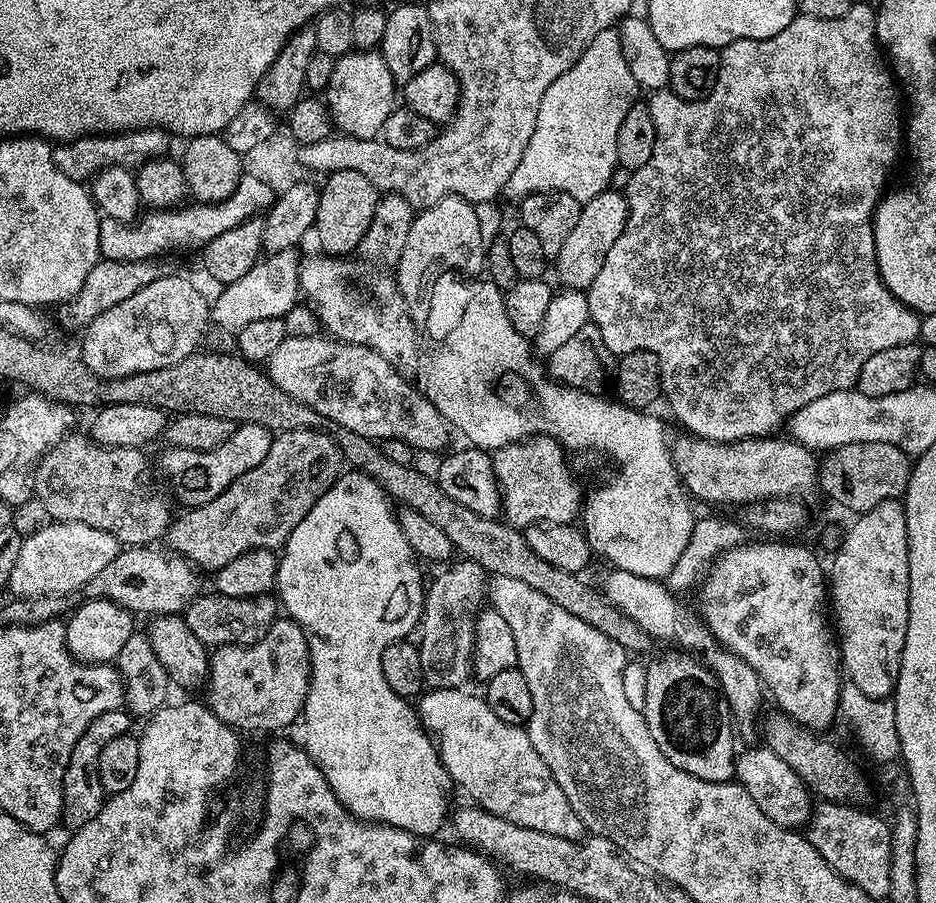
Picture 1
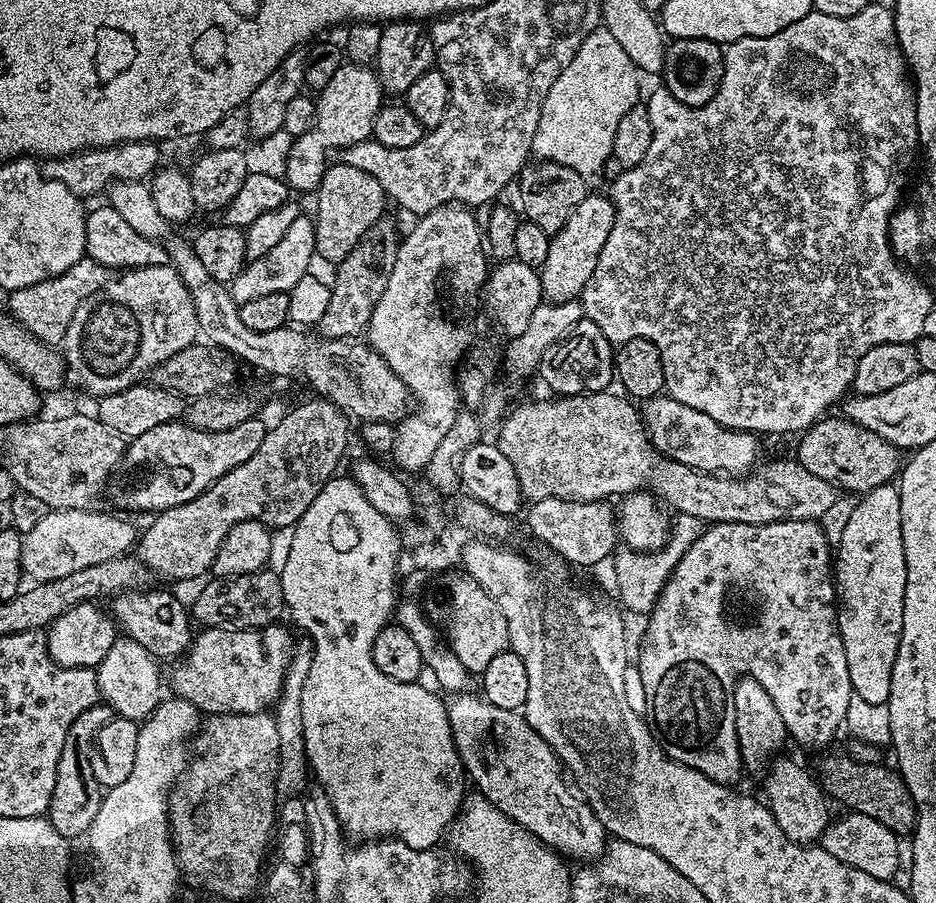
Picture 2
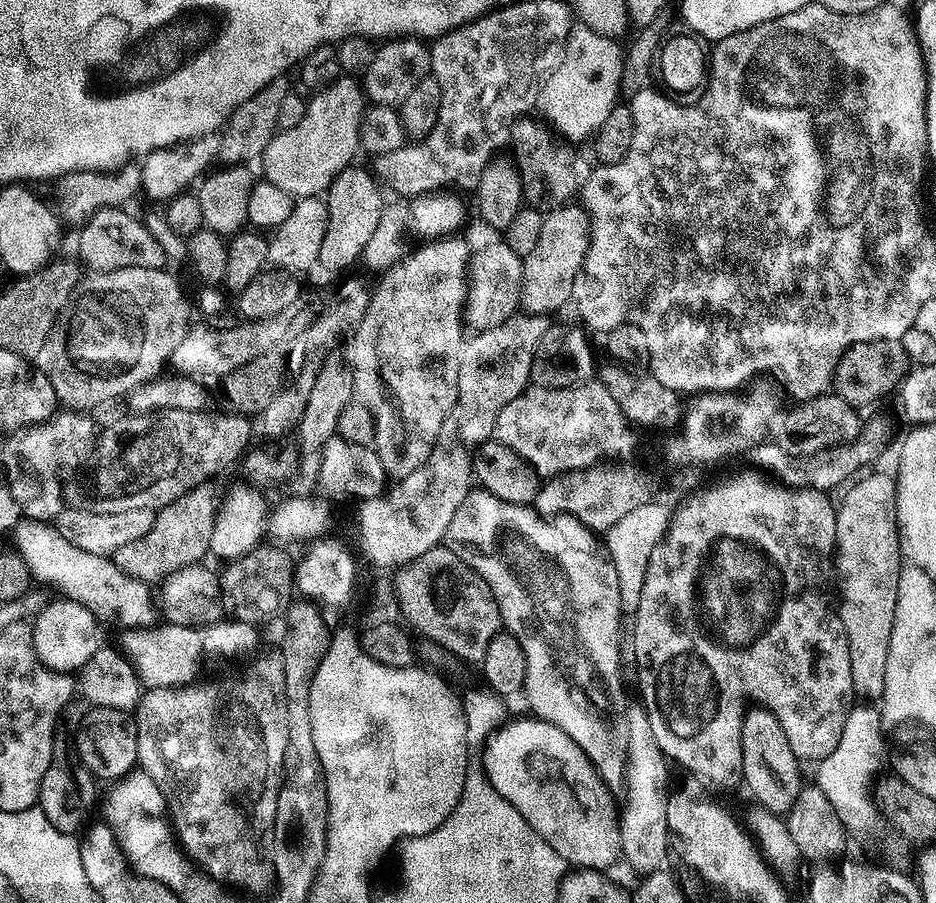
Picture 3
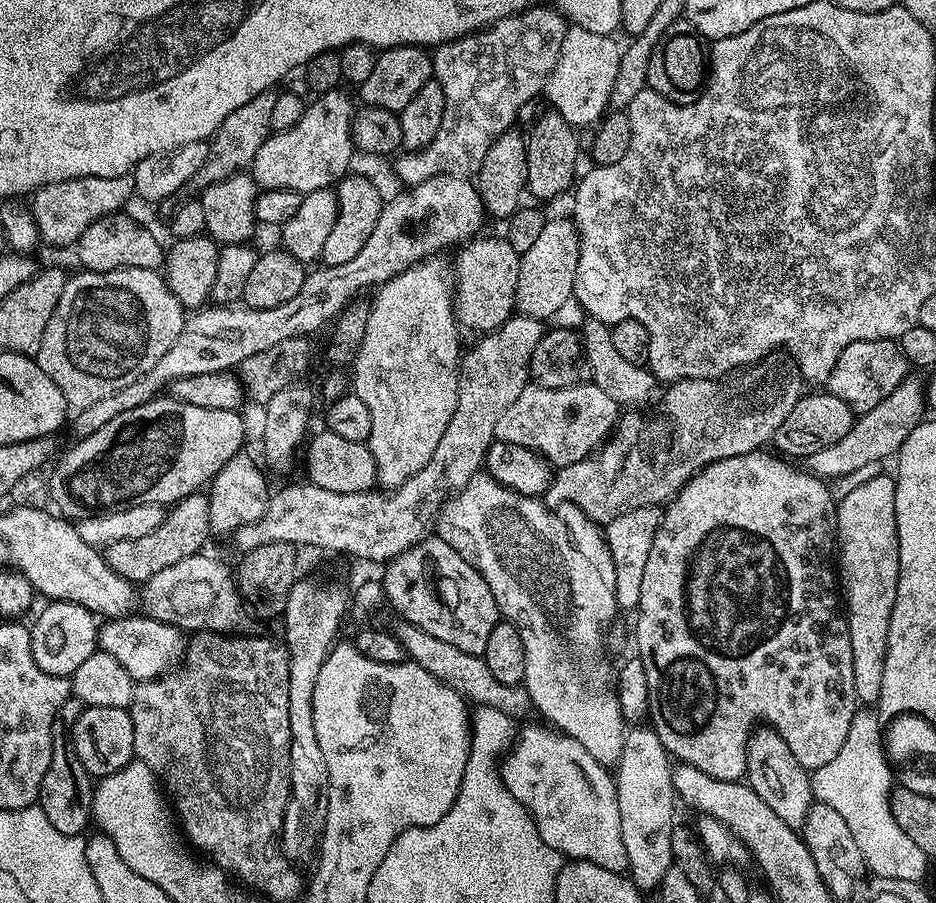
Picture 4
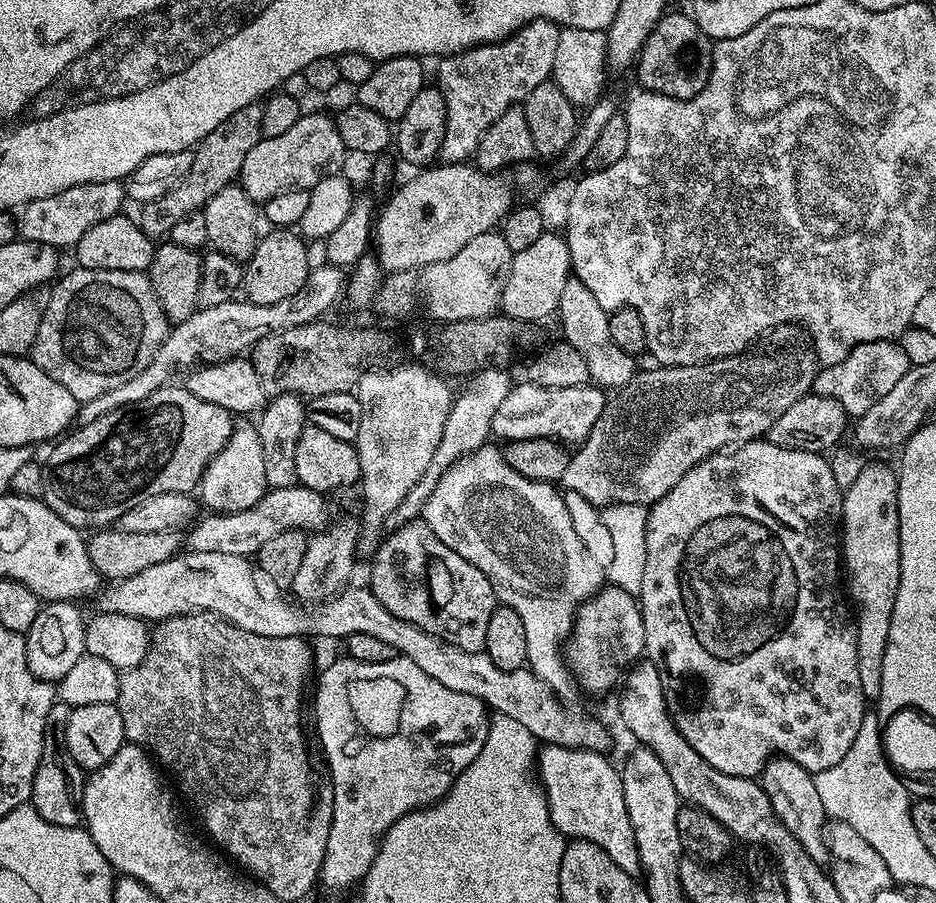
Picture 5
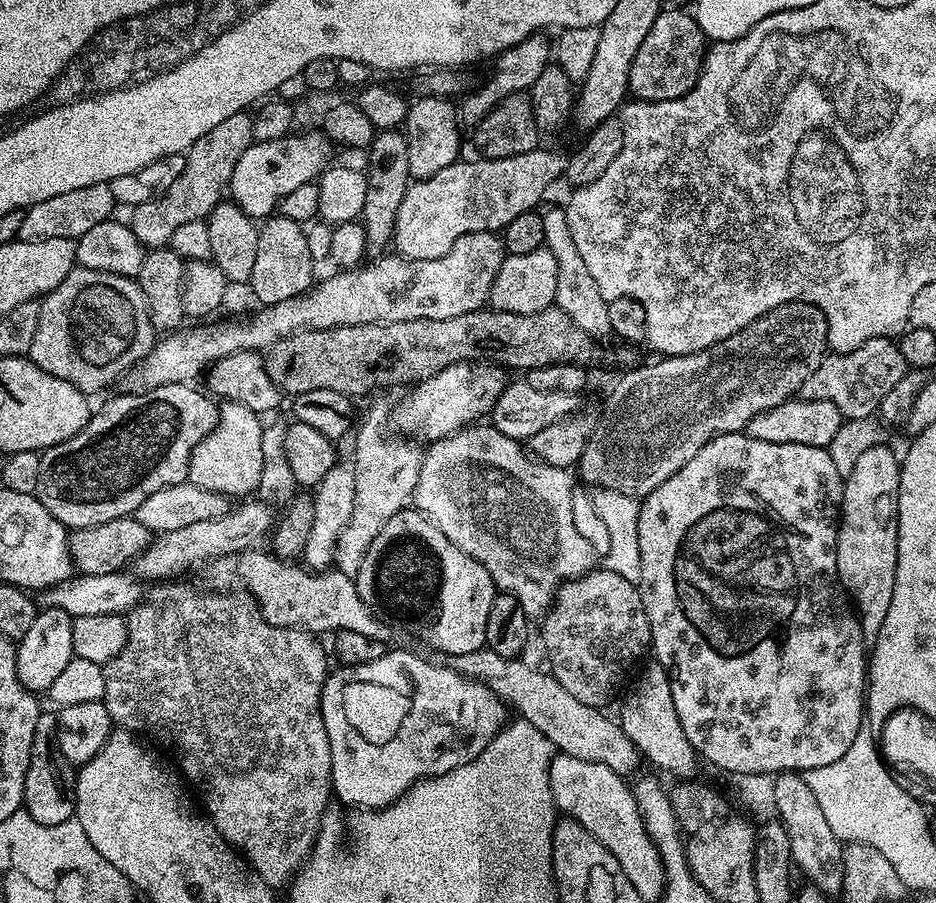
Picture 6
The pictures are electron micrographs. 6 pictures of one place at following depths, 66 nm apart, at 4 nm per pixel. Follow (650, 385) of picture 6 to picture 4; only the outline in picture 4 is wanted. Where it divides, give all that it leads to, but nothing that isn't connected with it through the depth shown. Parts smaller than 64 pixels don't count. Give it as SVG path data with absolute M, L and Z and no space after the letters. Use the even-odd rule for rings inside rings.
M752 366L735 378L719 380L677 380L664 396L664 416L624 414L619 417L614 435L578 462L565 464L551 477L542 499L549 506L564 504L582 510L597 526L607 526L631 508L651 508L672 499L693 475L707 464L763 449L775 437L778 426L800 401L801 381L791 371L771 372L768 366Z

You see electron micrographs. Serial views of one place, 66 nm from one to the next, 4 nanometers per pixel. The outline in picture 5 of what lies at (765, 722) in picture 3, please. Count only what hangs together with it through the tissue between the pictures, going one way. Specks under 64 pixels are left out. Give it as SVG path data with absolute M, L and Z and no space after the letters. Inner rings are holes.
M775 755L764 765L763 772L758 777L758 783L764 788L764 793L770 798L770 806L774 806L774 814L798 838L802 850L810 858L818 862L829 859L828 842L826 839L826 815L822 801L818 798L818 791L813 780L813 773L807 772L798 762L782 755Z

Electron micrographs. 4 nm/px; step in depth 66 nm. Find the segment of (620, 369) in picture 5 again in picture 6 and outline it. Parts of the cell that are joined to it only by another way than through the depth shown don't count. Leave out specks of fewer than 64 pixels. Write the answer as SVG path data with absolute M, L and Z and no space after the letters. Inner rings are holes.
M563 207L543 209L544 218L544 242L554 254L554 262L558 262L558 290L556 291L555 307L562 309L586 334L593 338L608 336L611 333L610 314L608 313L608 301L602 298L598 290L594 277L590 275L590 270L586 266L586 261L582 259L582 254L578 254L578 246L574 246L574 237L570 235L570 222L566 222L566 214Z

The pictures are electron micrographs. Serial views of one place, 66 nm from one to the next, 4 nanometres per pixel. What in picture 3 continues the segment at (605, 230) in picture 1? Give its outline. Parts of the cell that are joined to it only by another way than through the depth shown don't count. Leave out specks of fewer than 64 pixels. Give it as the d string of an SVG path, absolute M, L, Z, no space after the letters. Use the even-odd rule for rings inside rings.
M561 206L544 216L542 235L538 246L529 256L523 257L524 290L520 295L523 311L528 314L553 314L564 303L573 299L572 291L584 270L592 226L583 207Z

